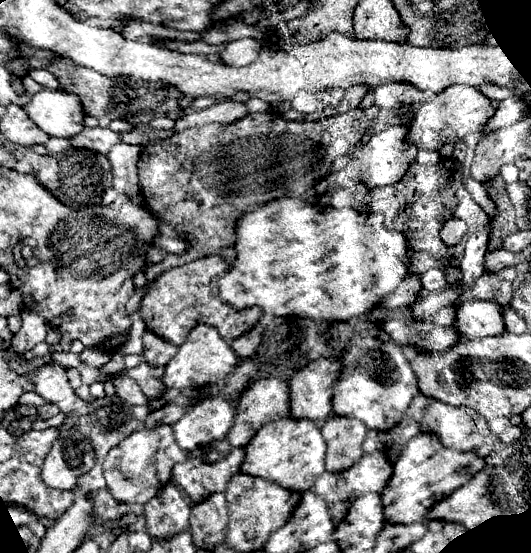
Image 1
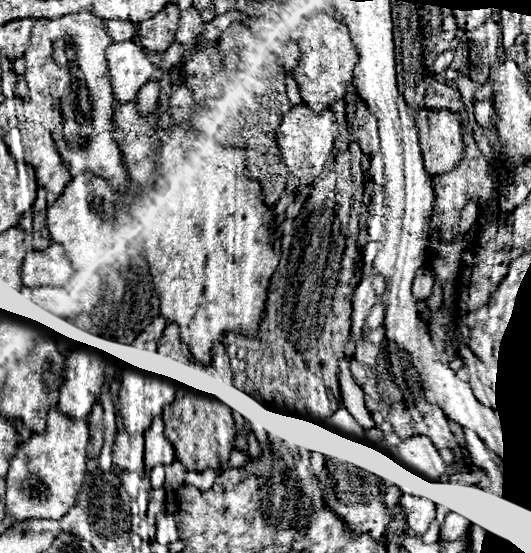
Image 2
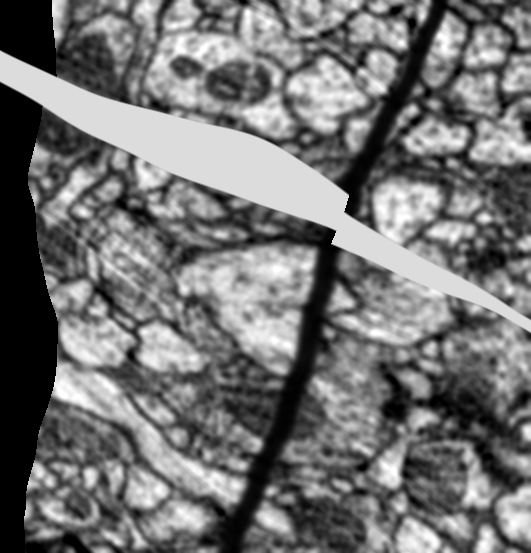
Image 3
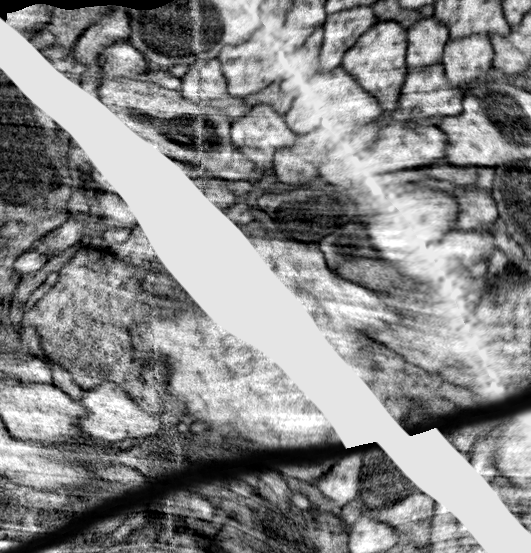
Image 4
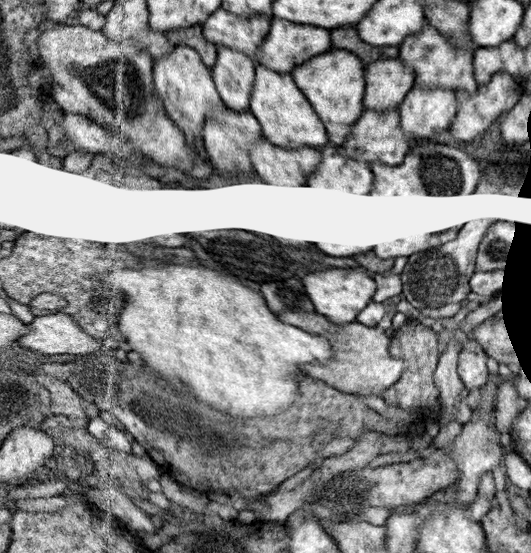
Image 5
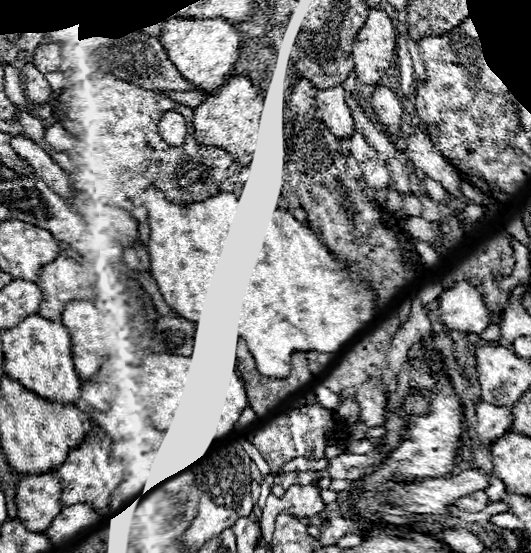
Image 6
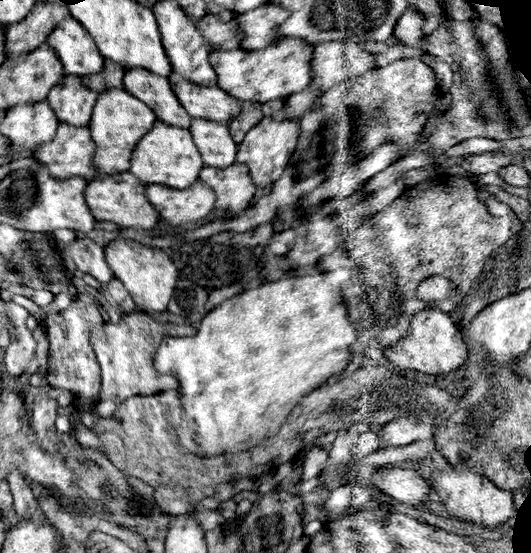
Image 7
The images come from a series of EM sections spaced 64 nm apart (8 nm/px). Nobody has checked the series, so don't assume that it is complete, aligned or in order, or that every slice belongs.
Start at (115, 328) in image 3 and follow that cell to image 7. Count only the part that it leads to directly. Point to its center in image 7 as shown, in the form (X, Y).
(511, 324)

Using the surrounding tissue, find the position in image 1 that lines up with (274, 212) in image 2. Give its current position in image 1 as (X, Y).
(326, 199)

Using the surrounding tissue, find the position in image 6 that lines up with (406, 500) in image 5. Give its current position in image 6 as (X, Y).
(460, 421)

